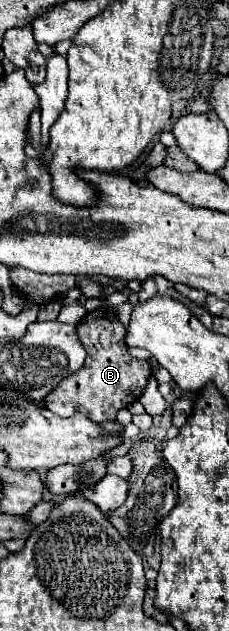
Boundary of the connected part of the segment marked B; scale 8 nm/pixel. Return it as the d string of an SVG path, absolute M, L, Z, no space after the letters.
M110 307L96 309L82 317L82 321L78 323L78 337L86 347L88 357L82 369L60 381L60 385L56 385L56 389L48 393L48 397L44 399L46 407L52 413L60 417L84 413L94 423L100 423L100 421L112 421L120 409L140 399L152 375L152 369L148 361L134 359L128 353L128 347L124 345L124 333L126 333L124 325L118 321L116 313Z

